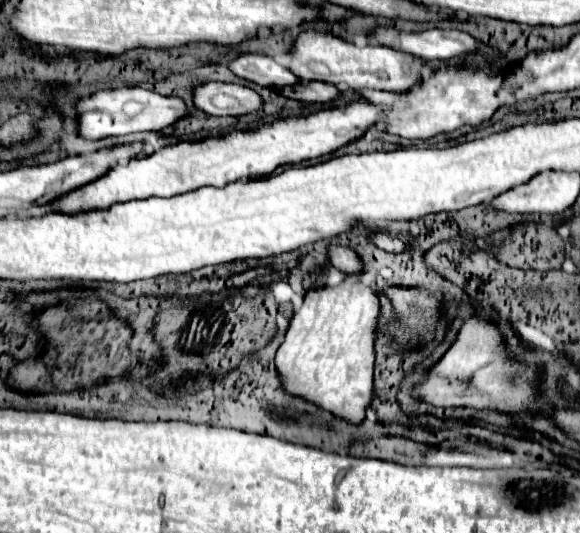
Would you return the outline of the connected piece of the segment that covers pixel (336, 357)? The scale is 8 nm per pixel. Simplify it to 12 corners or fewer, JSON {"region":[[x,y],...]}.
{"region":[[356,252],[308,292],[276,352],[298,394],[350,422],[372,400],[378,304]]}

